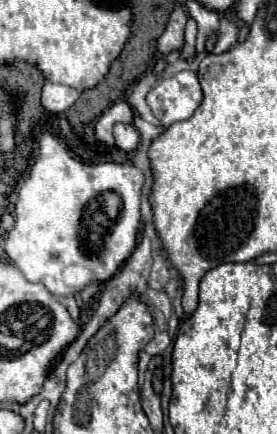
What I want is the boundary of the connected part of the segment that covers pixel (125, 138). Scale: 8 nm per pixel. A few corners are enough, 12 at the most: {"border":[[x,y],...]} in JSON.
{"border":[[132,124],[113,128],[115,146],[135,150],[140,136]]}

